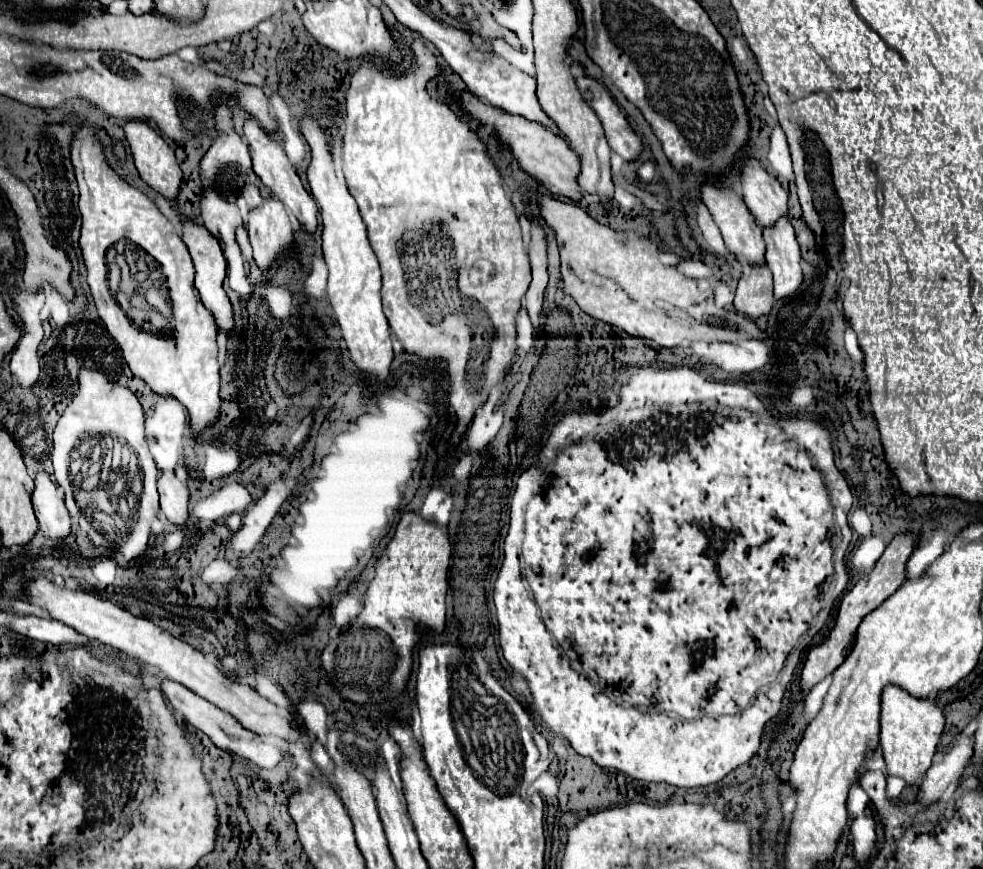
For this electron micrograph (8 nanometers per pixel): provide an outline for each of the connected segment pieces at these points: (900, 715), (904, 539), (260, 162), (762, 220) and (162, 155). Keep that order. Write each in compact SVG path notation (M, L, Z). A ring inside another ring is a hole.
M888 686L882 692L882 716L880 716L880 748L886 762L886 774L902 778L908 786L914 786L930 768L936 752L938 738L944 730L944 714L930 700L918 700L896 686Z
M902 534L902 536L896 536L884 550L884 554L880 556L880 560L876 562L874 570L864 576L844 598L842 598L842 604L840 604L840 610L838 610L838 616L836 616L836 624L832 628L832 632L828 634L828 638L814 646L808 656L806 656L806 662L804 662L804 668L802 668L802 674L800 674L800 694L802 696L808 696L810 690L822 682L828 674L832 674L842 662L844 658L848 656L852 644L854 644L854 636L856 636L856 628L858 624L862 622L862 618L866 614L870 614L872 610L876 610L886 598L890 598L898 586L904 582L904 566L906 566L906 560L908 556L912 554L912 548L914 548L914 542L916 538L910 536L910 534Z
M246 122L244 124L244 136L248 138L248 144L252 148L252 162L254 162L254 172L256 176L262 180L262 184L276 196L280 198L280 202L296 216L296 220L304 226L306 232L316 232L318 228L318 206L316 200L312 198L312 194L308 190L304 190L300 176L296 174L296 170L292 168L292 164L288 162L288 156L284 152L284 148L272 138L268 136L258 122Z
M750 158L740 170L742 198L762 228L774 226L780 216L788 216L788 194L758 160Z
M130 122L124 132L142 180L162 196L176 198L182 170L164 138L144 122Z

